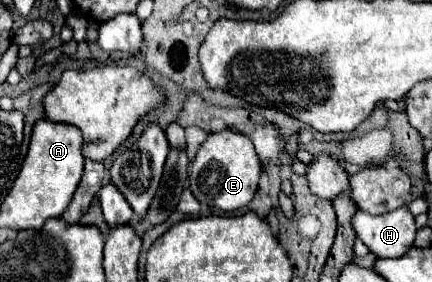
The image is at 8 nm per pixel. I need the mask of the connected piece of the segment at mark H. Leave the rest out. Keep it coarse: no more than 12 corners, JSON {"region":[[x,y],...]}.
{"region":[[408,207],[352,217],[356,237],[378,257],[414,243]]}

